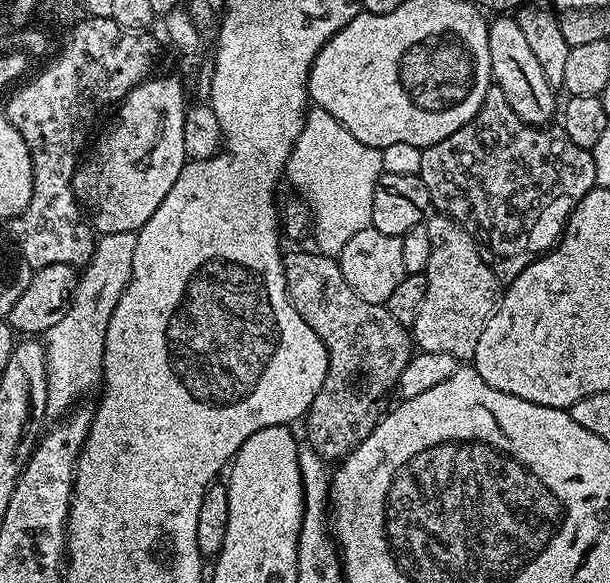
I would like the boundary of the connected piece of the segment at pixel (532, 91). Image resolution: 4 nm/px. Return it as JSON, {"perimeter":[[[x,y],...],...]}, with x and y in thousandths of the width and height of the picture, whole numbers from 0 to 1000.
{"perimeter":[[[808,29],[800,39],[800,69],[807,137],[811,148],[823,151],[823,165],[830,165],[830,178],[836,178],[836,185],[843,185],[843,192],[849,192],[849,199],[862,213],[897,218],[903,211],[898,208],[903,202],[907,208],[915,196],[913,156],[895,137],[895,129],[889,123],[889,110],[882,110],[882,101],[869,84],[856,48],[849,48],[844,29]]]}

